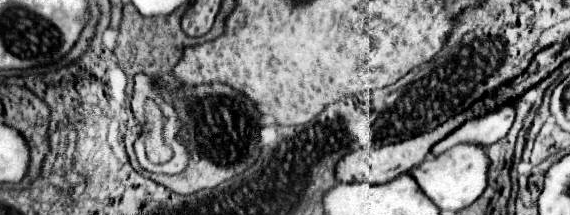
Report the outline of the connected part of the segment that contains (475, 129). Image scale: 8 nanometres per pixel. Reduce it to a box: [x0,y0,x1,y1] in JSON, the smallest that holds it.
[431,102,515,156]

